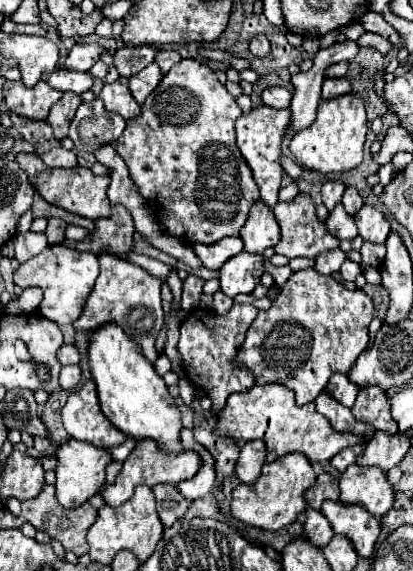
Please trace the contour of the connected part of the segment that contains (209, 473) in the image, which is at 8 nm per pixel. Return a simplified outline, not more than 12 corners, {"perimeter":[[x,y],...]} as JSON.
{"perimeter":[[202,463],[192,479],[178,483],[188,501],[214,489],[214,467]]}

